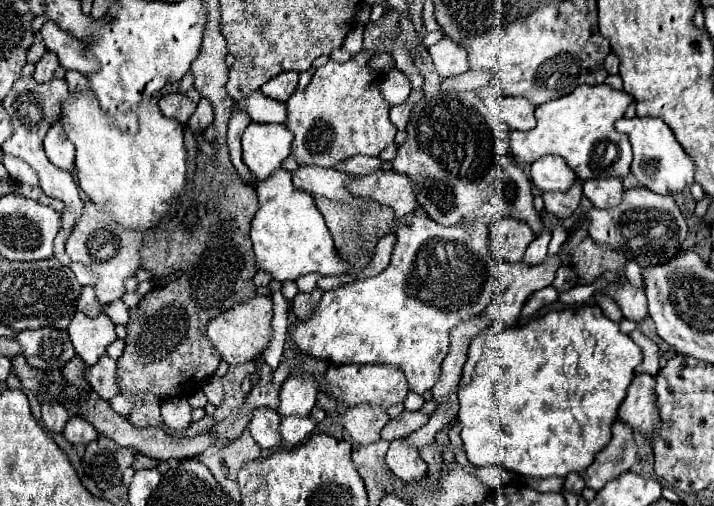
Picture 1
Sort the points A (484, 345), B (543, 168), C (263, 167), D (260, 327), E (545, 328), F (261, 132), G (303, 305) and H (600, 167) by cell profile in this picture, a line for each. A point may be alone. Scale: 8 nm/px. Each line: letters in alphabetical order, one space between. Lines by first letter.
A E
B
C F
D
G
H

